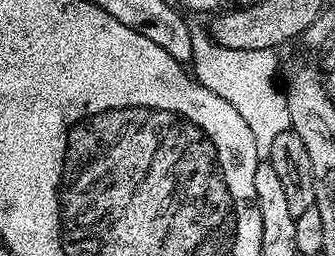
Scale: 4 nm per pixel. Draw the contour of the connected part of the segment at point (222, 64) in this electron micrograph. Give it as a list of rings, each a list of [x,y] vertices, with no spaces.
[[[198,25],[190,26],[190,45],[191,74],[203,87],[210,89],[210,93],[218,93],[222,101],[230,101],[230,105],[242,113],[242,121],[246,121],[246,125],[250,125],[250,133],[254,133],[258,153],[266,157],[270,153],[270,145],[274,145],[274,137],[292,125],[288,96],[281,88],[280,91],[276,88],[275,54],[262,49],[226,49],[215,43],[211,34]]]

